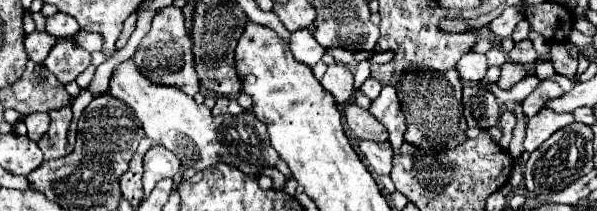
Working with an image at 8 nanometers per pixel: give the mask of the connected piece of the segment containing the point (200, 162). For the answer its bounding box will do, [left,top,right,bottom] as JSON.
[108,58,278,174]

